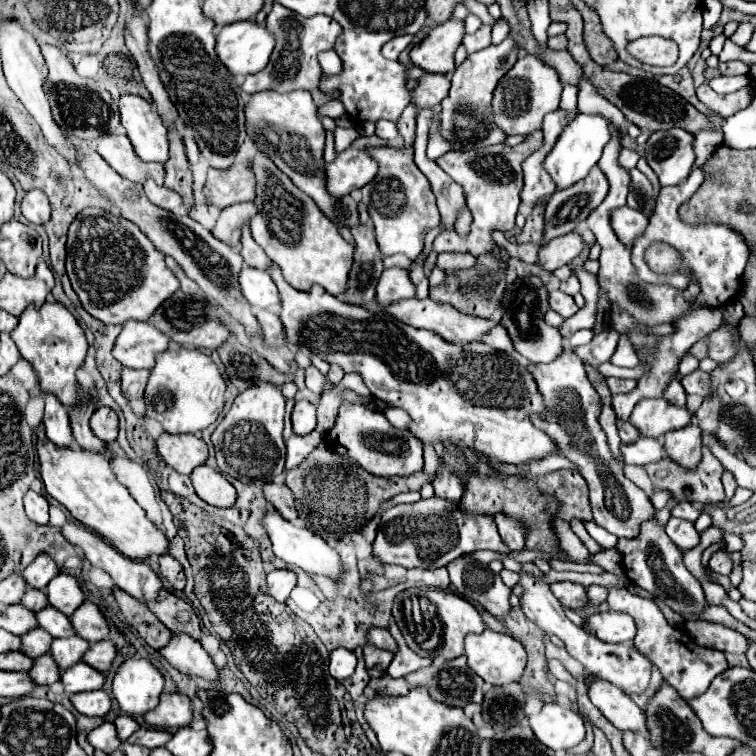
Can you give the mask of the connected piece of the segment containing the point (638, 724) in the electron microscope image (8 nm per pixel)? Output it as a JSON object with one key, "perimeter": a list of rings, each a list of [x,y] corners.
{"perimeter":[[[588,675],[588,697],[602,711],[602,715],[620,731],[636,731],[648,735],[642,709],[610,681]]]}

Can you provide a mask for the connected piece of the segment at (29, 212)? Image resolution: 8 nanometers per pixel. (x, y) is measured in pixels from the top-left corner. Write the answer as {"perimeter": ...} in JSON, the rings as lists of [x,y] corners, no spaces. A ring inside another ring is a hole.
{"perimeter":[[[28,191],[22,201],[22,215],[34,225],[44,225],[50,221],[48,197],[42,191]]]}

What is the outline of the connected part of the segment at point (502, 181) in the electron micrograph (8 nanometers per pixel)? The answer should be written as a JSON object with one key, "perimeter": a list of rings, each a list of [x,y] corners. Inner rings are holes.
{"perimeter":[[[536,131],[526,137],[524,143],[516,147],[508,145],[490,145],[484,149],[472,149],[472,151],[450,151],[444,157],[438,159],[438,165],[458,183],[462,185],[466,193],[466,204],[472,214],[472,231],[468,237],[458,235],[438,235],[434,239],[434,251],[458,251],[458,253],[470,253],[474,257],[480,255],[494,255],[502,269],[508,269],[508,263],[502,261],[500,247],[494,243],[490,231],[510,231],[514,227],[514,217],[520,205],[520,189],[524,185],[522,181],[522,161],[542,145],[542,131]]]}

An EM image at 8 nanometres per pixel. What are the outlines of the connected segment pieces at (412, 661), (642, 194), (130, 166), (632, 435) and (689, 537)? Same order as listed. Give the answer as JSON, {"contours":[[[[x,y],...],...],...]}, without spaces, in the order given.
{"contours":[[[[394,620],[390,621],[390,627],[388,627],[388,629],[390,629],[392,637],[394,637],[396,643],[398,643],[398,651],[396,651],[392,663],[390,663],[388,671],[386,671],[388,675],[392,675],[392,677],[402,677],[402,675],[408,675],[408,673],[412,673],[412,671],[416,671],[416,669],[426,667],[426,665],[432,663],[432,659],[416,655],[416,653],[406,645],[406,641],[404,641],[401,631],[398,631]]],[[[632,169],[630,175],[632,175],[632,185],[630,185],[630,193],[628,193],[628,207],[638,209],[642,213],[654,211],[656,199],[652,197],[652,185],[650,185],[648,177],[638,169]]],[[[102,135],[96,143],[96,151],[106,159],[106,163],[118,171],[124,179],[134,183],[144,183],[152,177],[158,185],[164,183],[164,167],[162,163],[144,163],[132,149],[132,143],[126,135]]],[[[616,421],[618,423],[618,433],[620,433],[620,439],[624,441],[624,443],[628,443],[628,441],[636,441],[638,437],[640,437],[640,433],[638,433],[638,429],[630,423],[630,421]]],[[[670,517],[670,521],[666,523],[666,533],[668,537],[676,543],[676,547],[680,551],[686,551],[686,549],[692,549],[700,543],[700,535],[698,531],[694,529],[694,523],[690,521],[684,521],[684,519],[674,519]]]]}

